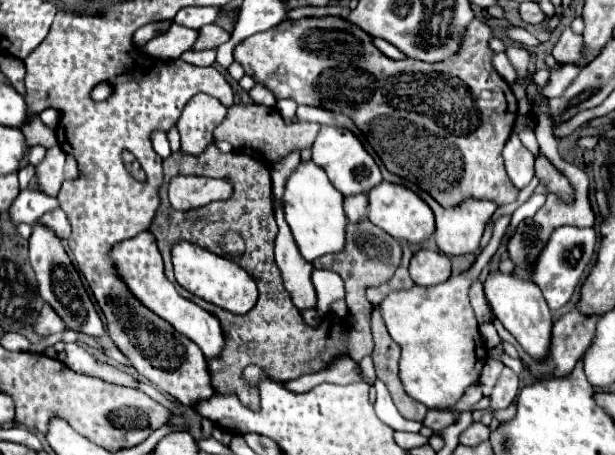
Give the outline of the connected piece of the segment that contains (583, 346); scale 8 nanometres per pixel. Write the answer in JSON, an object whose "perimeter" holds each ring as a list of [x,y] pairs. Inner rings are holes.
{"perimeter":[[[576,310],[564,314],[564,316],[562,316],[560,320],[556,320],[554,326],[552,326],[550,350],[548,350],[548,356],[546,356],[544,360],[534,360],[534,358],[530,358],[530,356],[523,351],[516,339],[502,326],[501,322],[495,316],[493,324],[503,341],[514,344],[522,362],[528,366],[528,370],[530,370],[530,374],[532,374],[534,378],[542,378],[542,376],[562,378],[562,376],[572,374],[576,362],[578,362],[578,360],[584,356],[584,352],[588,350],[588,346],[590,346],[590,342],[592,342],[592,338],[594,338],[594,332],[596,332],[596,322],[598,322],[598,316],[586,318],[586,316],[582,316],[580,312],[576,312]]]}

